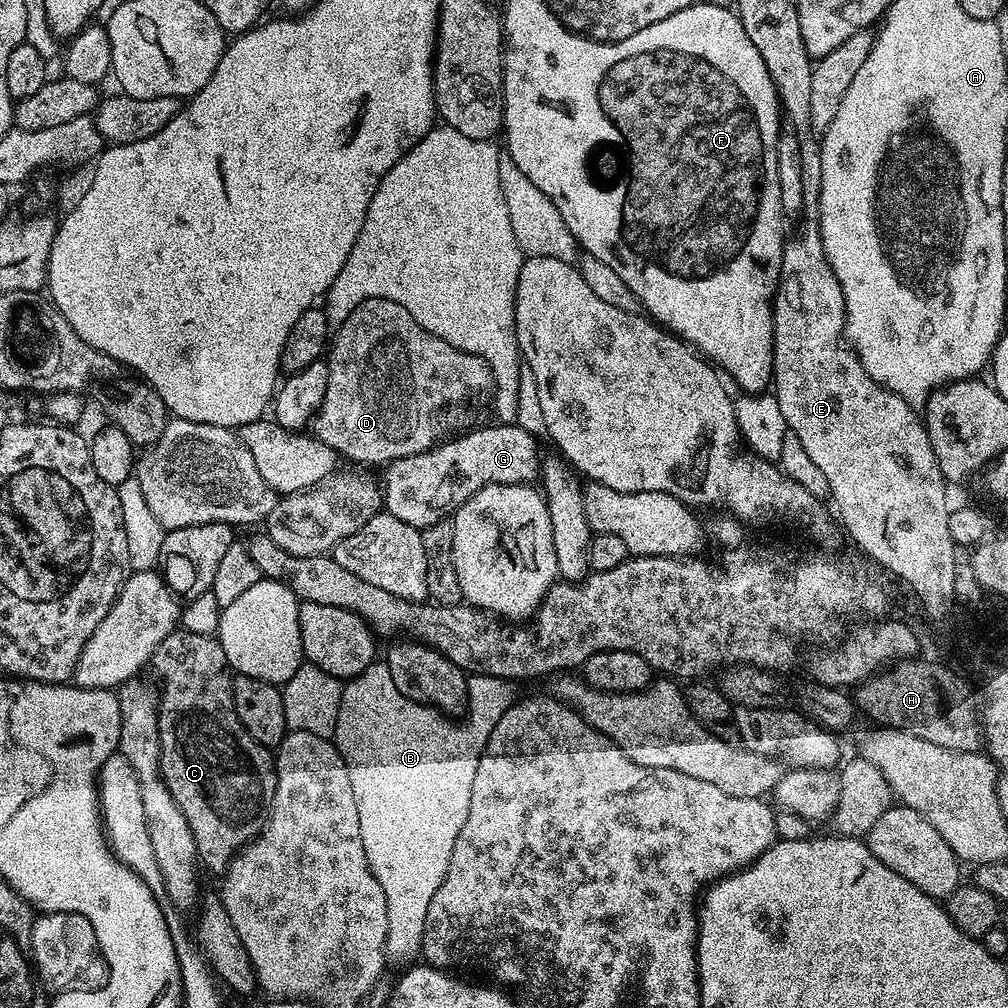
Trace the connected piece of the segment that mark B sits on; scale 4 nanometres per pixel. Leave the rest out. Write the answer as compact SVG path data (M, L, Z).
M374 662L343 685L334 743L350 774L350 790L354 790L354 806L358 806L358 826L366 850L366 862L374 878L378 878L382 894L386 894L384 954L391 963L393 960L396 964L408 966L415 961L412 960L415 956L421 955L426 914L430 911L434 894L438 894L438 886L442 886L446 878L450 854L454 854L454 838L458 838L462 822L466 822L474 773L486 750L490 730L498 726L498 718L502 718L518 699L516 688L517 685L510 680L469 675L464 720L456 721L439 708L406 698L406 694L394 686L394 677L384 662Z

